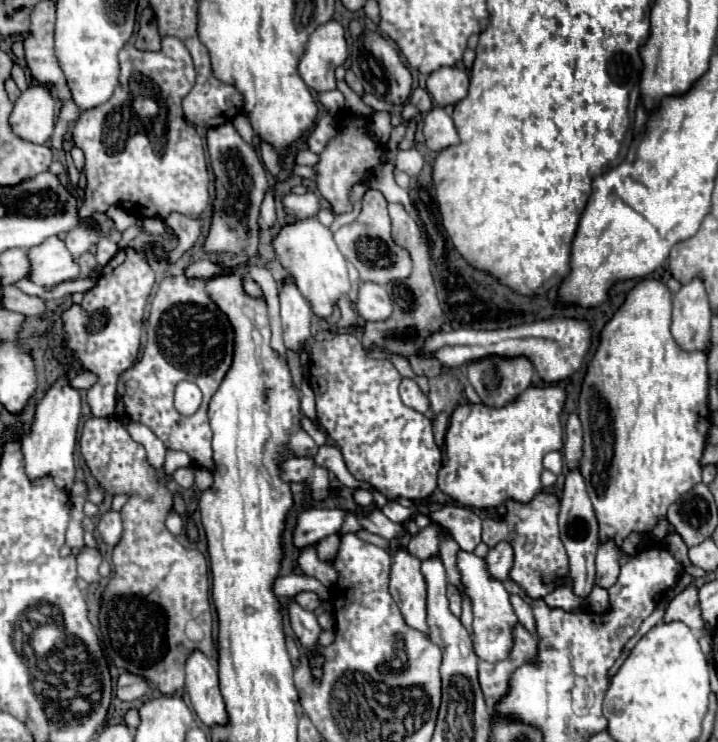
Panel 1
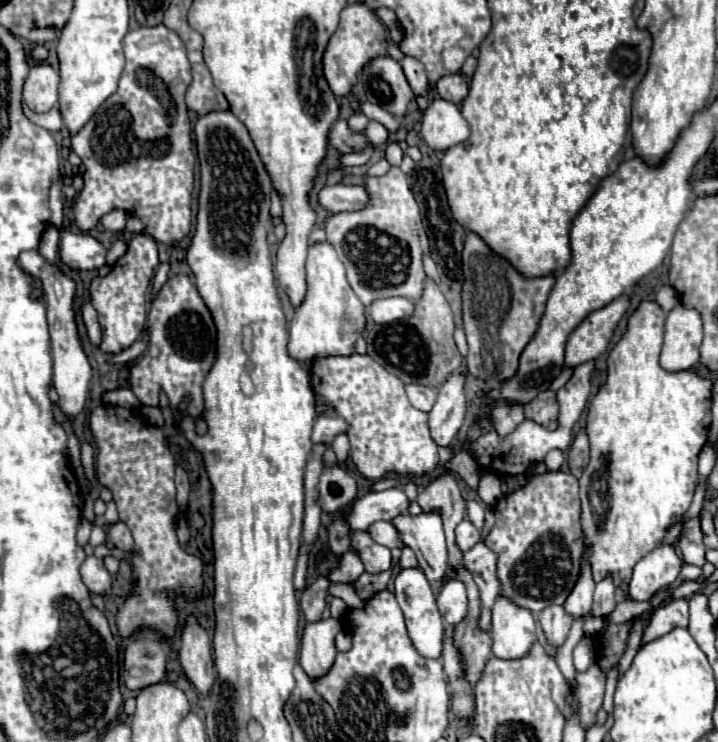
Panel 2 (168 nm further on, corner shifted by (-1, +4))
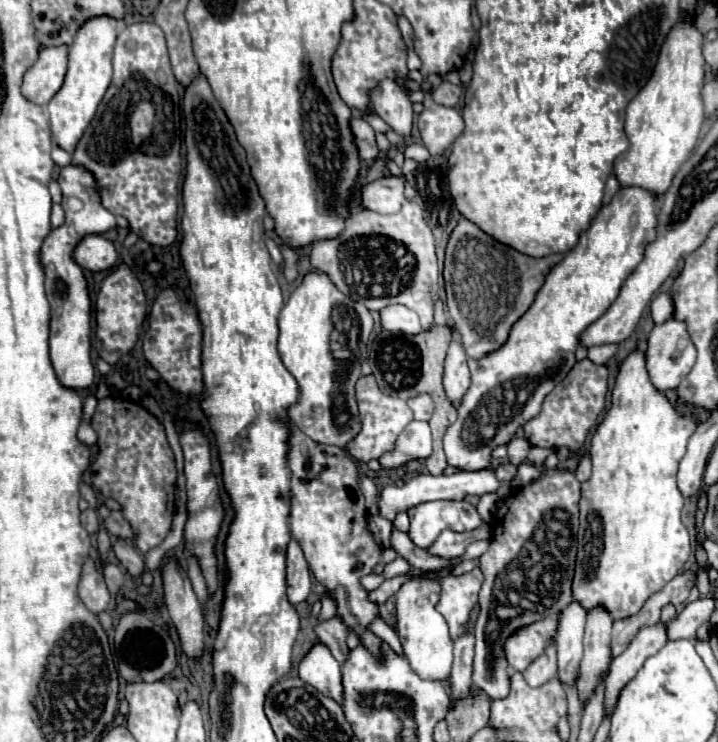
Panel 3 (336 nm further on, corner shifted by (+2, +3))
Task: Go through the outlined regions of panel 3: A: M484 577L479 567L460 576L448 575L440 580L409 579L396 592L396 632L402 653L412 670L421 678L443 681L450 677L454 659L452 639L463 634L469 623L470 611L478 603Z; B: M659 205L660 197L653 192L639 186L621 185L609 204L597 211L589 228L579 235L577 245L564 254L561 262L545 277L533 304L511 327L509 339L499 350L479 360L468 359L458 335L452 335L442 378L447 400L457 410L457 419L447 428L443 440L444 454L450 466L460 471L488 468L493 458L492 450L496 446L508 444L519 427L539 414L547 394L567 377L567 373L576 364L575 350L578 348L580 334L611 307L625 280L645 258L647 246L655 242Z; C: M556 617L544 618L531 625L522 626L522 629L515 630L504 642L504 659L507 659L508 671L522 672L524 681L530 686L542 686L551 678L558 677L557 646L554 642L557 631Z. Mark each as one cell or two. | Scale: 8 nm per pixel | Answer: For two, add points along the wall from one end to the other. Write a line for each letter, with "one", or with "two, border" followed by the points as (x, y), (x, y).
A: two, border (440, 580), (440, 592), (435, 608), (445, 620), (451, 639)
B: two, border (468, 359), (470, 384), (462, 396), (459, 405), (455, 408)
C: two, border (553, 639), (538, 656), (522, 673)

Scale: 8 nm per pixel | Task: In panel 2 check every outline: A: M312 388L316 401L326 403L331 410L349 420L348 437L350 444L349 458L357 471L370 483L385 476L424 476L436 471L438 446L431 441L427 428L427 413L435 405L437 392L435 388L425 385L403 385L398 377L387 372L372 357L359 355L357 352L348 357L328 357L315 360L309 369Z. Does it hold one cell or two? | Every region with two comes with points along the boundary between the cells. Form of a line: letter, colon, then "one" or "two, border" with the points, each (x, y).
A: two, border (405, 386), (405, 395), (409, 402), (426, 414)

